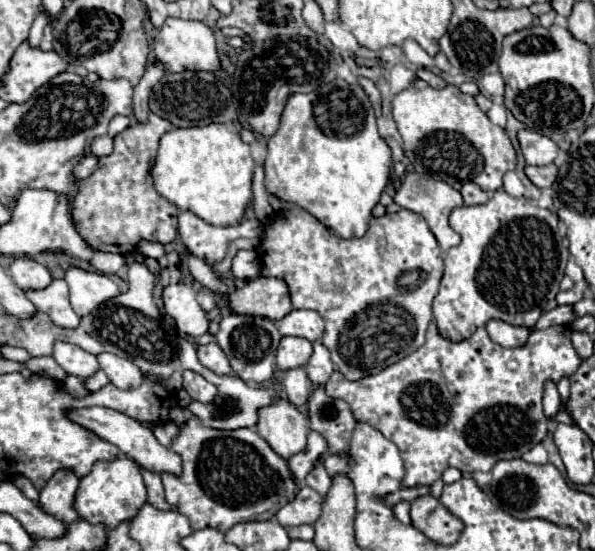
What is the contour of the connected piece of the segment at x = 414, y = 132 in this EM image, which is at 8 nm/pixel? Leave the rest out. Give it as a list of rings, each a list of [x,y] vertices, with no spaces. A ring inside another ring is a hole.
[[[417,78],[411,88],[399,92],[393,98],[393,116],[403,138],[403,152],[419,174],[429,174],[435,180],[443,180],[447,184],[451,184],[451,178],[459,182],[473,182],[485,192],[495,192],[503,184],[503,174],[513,170],[517,164],[517,156],[507,132],[495,126],[477,106],[475,98],[463,94],[457,86],[445,86],[443,90],[437,90]]]

